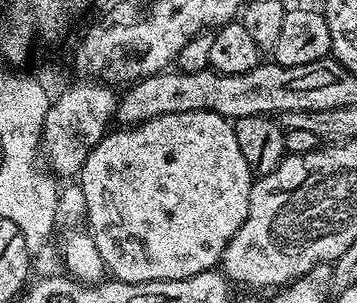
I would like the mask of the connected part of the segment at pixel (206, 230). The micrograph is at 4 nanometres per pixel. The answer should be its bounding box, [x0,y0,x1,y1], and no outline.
[80,111,252,283]

